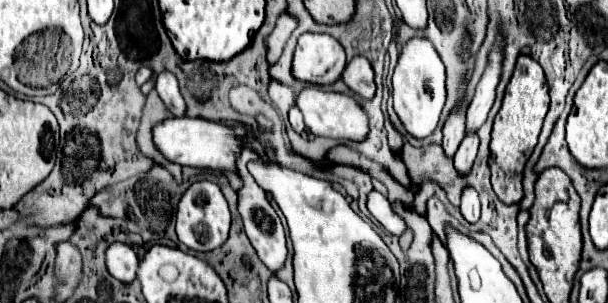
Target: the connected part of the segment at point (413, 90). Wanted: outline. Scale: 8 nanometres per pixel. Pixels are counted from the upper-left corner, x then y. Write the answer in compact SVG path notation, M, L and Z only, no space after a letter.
M417 37L403 47L393 73L393 105L405 131L415 139L425 139L435 131L445 105L445 67L429 41Z

